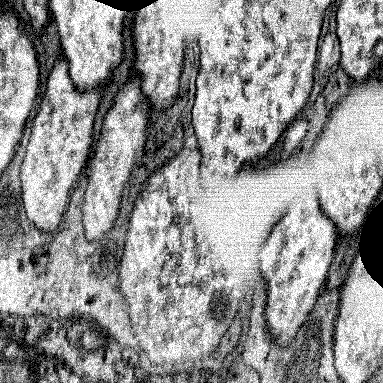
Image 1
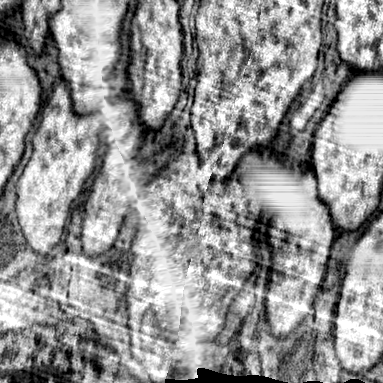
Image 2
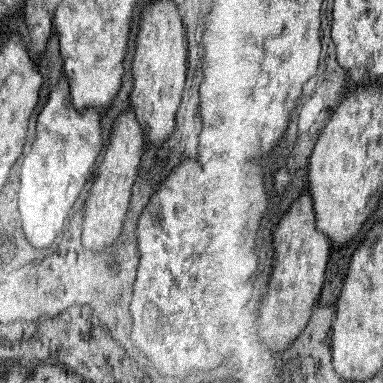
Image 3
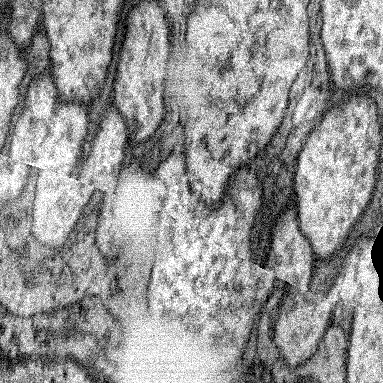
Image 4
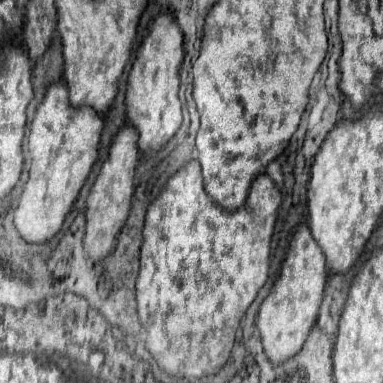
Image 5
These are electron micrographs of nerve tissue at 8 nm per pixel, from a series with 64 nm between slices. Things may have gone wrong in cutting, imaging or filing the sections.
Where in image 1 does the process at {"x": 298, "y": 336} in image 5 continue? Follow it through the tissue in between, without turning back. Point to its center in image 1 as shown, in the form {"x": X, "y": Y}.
{"x": 296, "y": 258}

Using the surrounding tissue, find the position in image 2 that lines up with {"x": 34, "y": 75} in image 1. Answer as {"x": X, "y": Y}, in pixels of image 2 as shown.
{"x": 33, "y": 92}

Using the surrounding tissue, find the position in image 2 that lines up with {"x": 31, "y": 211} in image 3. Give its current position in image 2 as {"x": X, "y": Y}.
{"x": 30, "y": 220}

